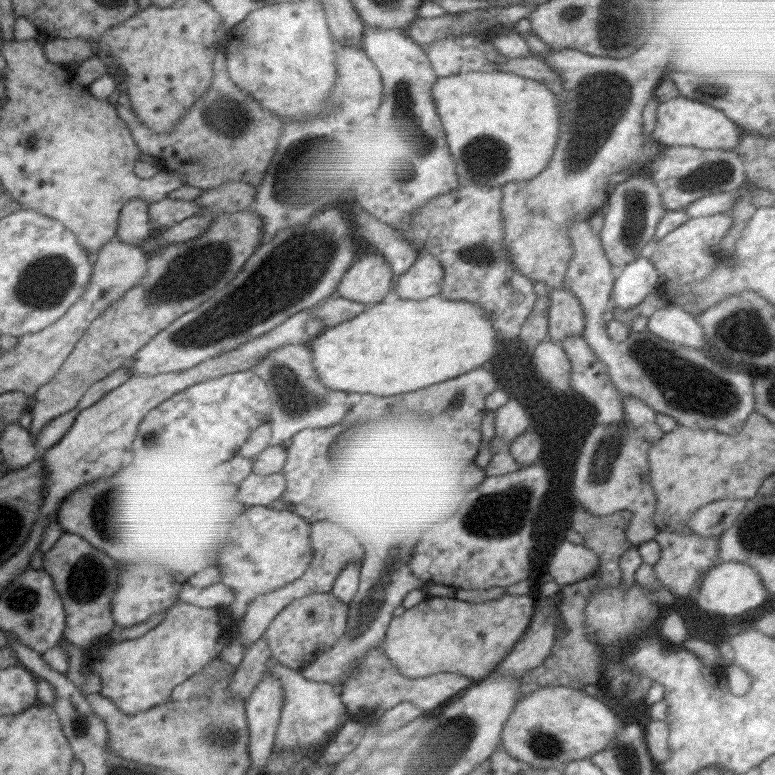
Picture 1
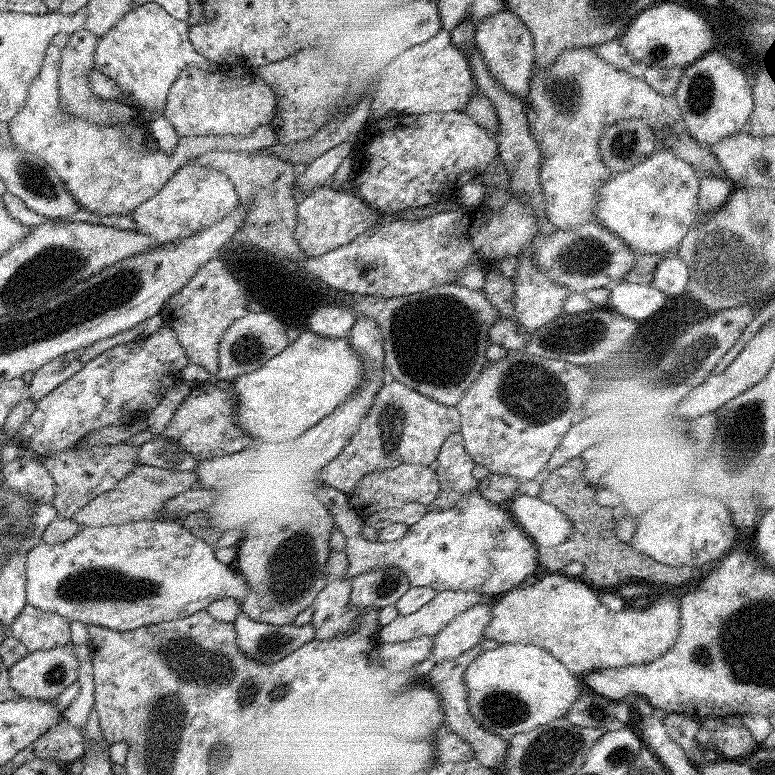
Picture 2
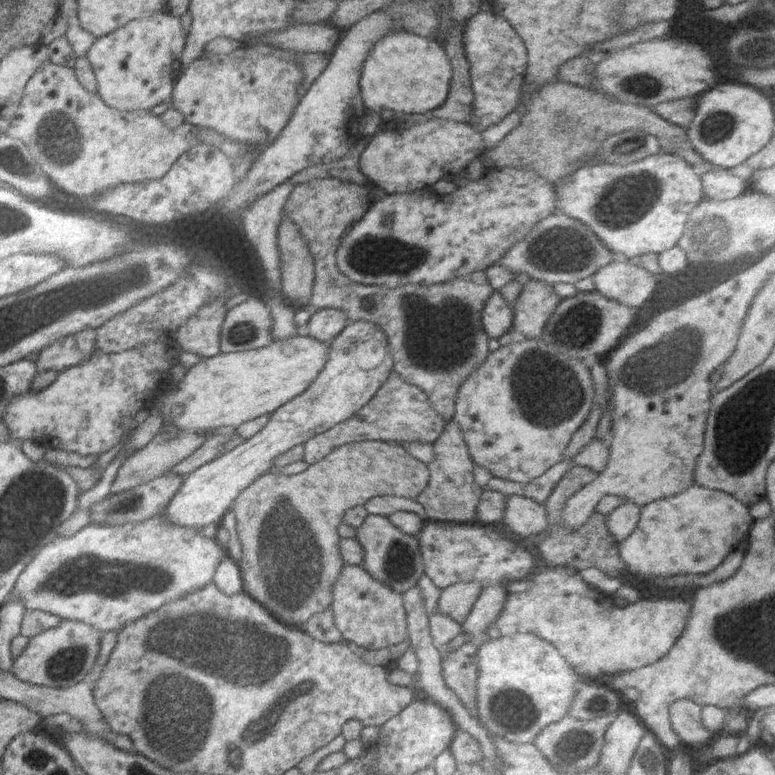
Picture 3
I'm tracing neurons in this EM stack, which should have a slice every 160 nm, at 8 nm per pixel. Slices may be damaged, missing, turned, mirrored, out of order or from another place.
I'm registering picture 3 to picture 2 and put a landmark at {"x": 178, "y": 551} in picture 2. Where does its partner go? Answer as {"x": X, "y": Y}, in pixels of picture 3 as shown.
{"x": 175, "y": 534}

